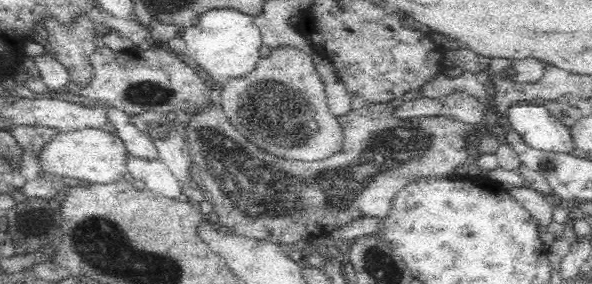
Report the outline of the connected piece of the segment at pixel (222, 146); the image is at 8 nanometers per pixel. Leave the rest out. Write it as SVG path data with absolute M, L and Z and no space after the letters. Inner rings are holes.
M215 103L208 108L204 108L204 112L196 114L196 116L190 116L190 122L186 127L186 140L187 147L189 148L189 155L191 156L192 164L198 167L198 174L200 174L202 184L204 184L204 193L206 194L208 200L212 204L213 212L217 213L219 216L219 224L227 226L230 228L230 232L236 233L237 235L242 235L246 237L260 237L269 241L274 241L280 244L294 244L298 240L306 238L318 238L320 235L329 234L332 230L352 222L354 219L366 216L374 216L384 218L387 212L392 206L393 196L409 182L424 178L425 176L434 177L449 177L453 172L456 172L458 166L466 164L468 158L470 158L470 138L476 136L476 134L485 135L490 133L488 126L490 123L482 120L478 124L464 123L452 117L452 115L446 115L444 113L433 116L422 118L402 118L396 115L396 107L389 106L388 104L366 104L362 108L350 110L350 112L345 115L335 117L338 126L340 127L341 134L343 134L343 139L341 140L341 148L339 151L332 153L332 156L325 158L324 160L316 160L312 162L285 159L282 157L274 156L262 148L256 146L252 141L248 140L232 123L230 119L226 116L226 113L217 107Z

